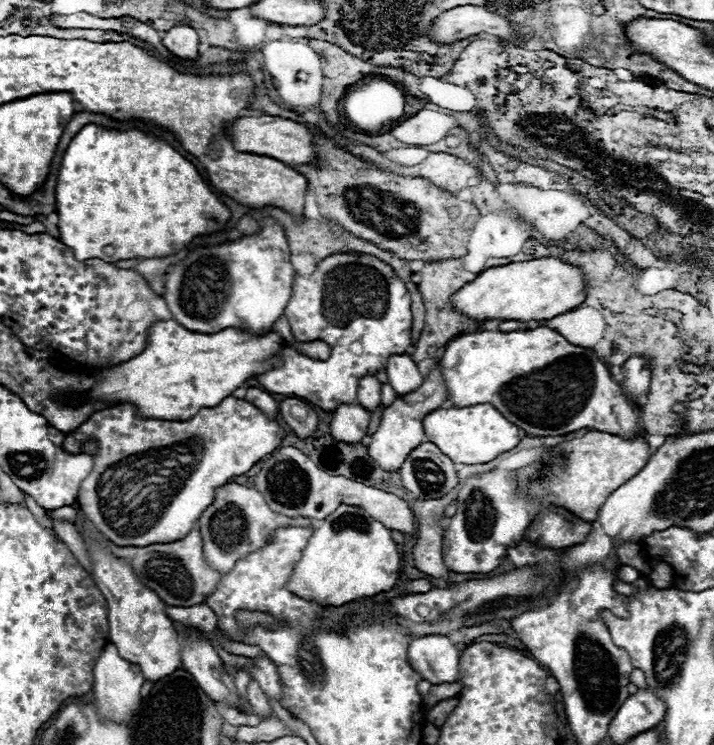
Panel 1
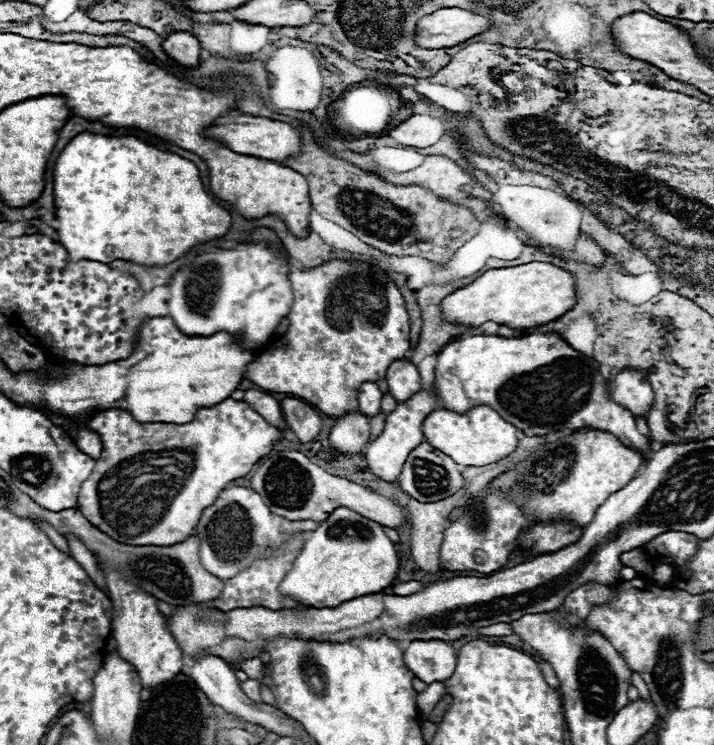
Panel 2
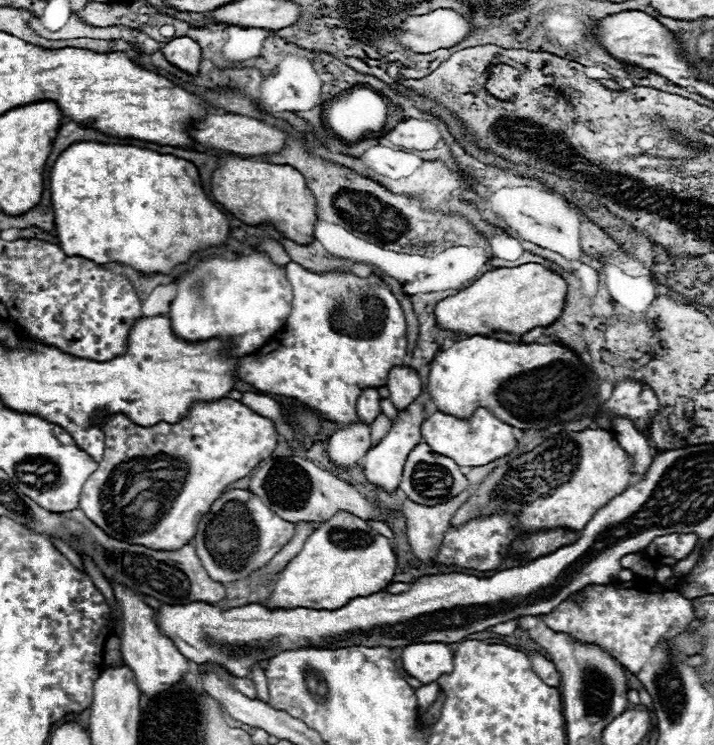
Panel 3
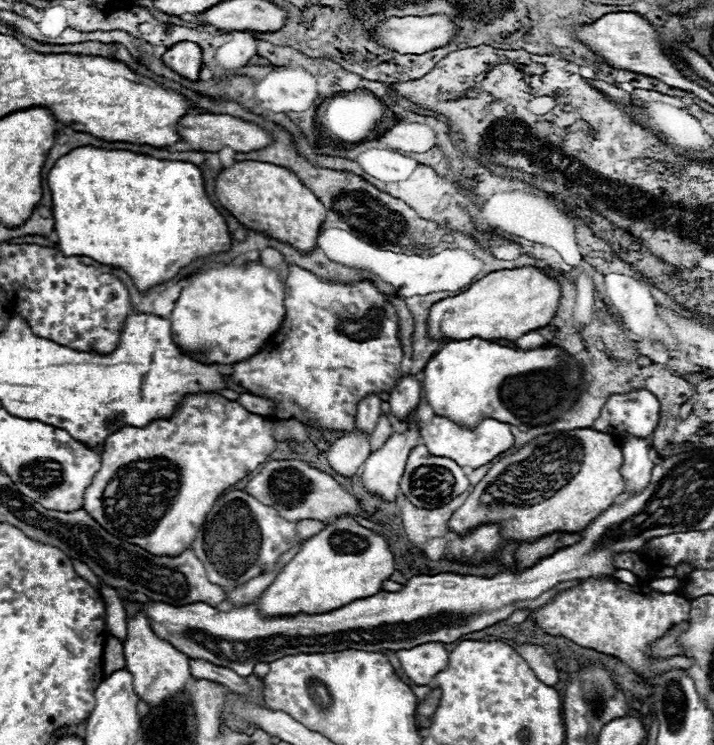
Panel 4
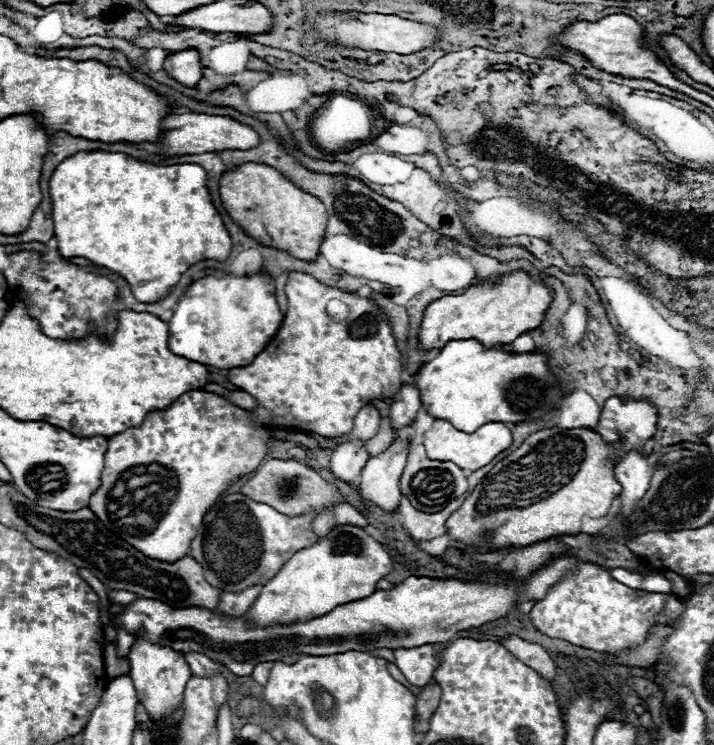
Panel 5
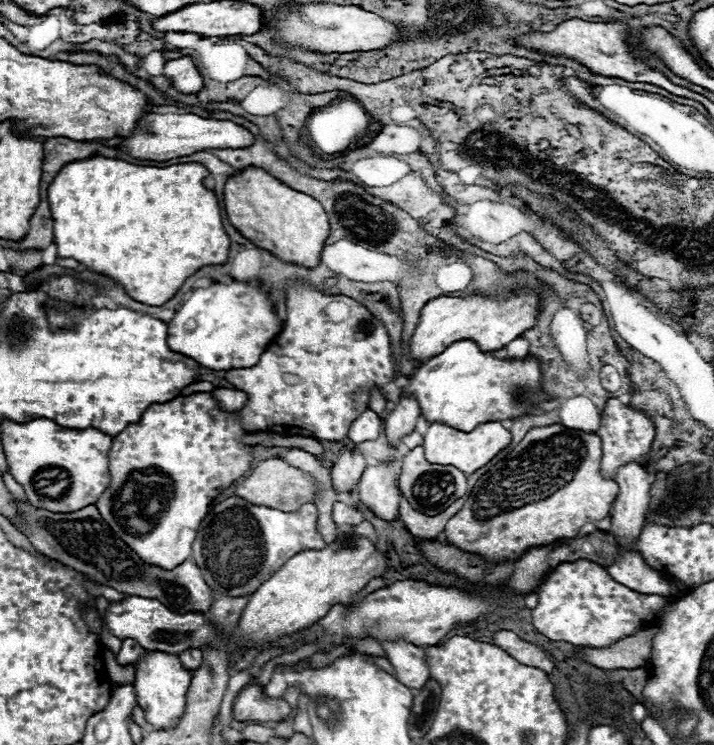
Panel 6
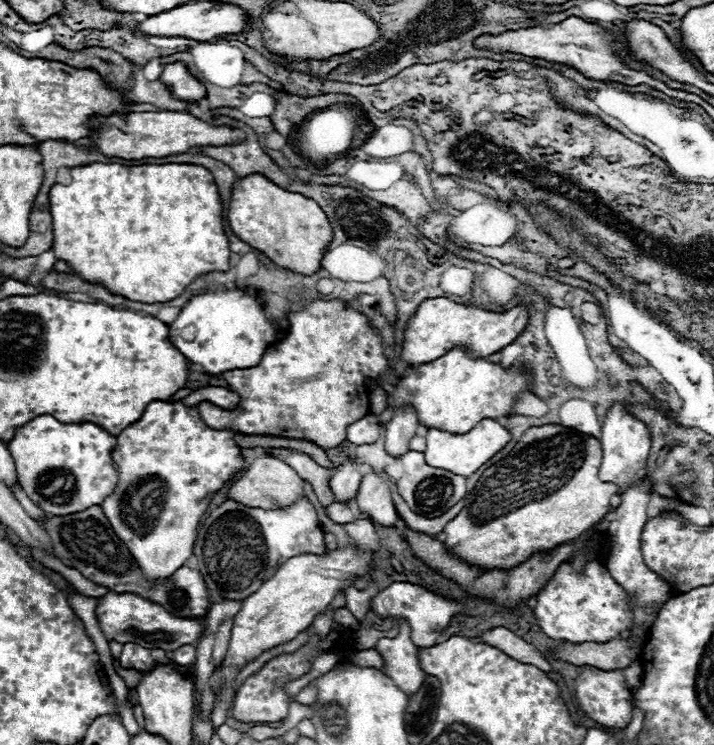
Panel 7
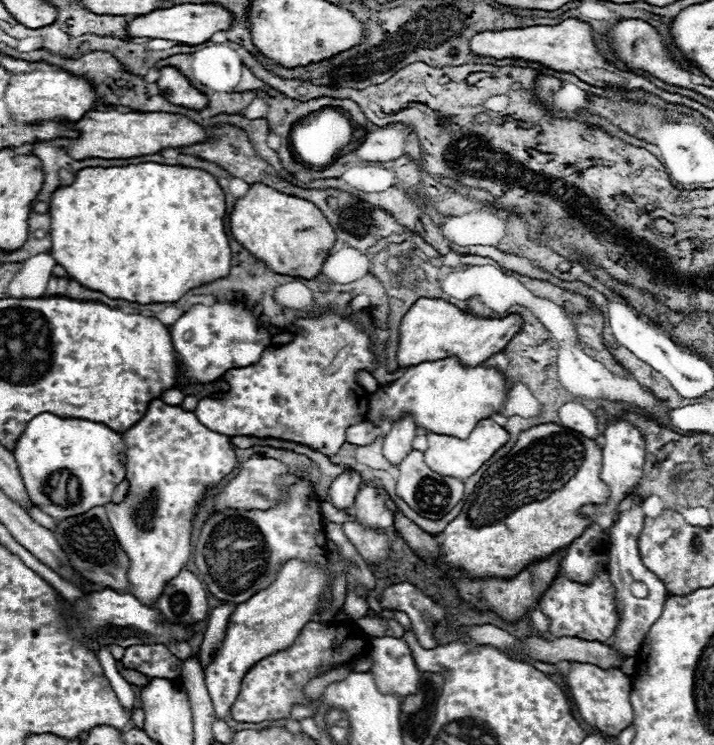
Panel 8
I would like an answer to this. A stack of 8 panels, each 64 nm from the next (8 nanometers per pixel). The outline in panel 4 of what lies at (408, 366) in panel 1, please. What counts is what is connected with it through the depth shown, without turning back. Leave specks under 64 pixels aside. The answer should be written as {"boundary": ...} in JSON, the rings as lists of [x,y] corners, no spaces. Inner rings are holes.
{"boundary":[[[402,376],[396,388],[390,392],[390,410],[398,420],[406,420],[420,404],[422,386],[412,376]]]}

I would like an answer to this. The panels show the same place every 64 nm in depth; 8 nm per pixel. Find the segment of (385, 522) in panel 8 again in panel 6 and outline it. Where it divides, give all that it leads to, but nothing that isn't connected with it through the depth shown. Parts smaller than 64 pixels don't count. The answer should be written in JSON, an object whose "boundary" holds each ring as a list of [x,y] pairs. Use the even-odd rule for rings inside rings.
{"boundary":[[[394,462],[368,466],[358,482],[358,498],[378,518],[386,522],[396,520],[400,492],[394,474]]]}

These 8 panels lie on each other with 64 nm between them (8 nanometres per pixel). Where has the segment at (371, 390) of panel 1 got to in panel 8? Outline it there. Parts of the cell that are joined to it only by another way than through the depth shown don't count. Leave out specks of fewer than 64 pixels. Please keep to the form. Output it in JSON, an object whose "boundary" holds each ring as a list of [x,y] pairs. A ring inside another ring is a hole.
{"boundary":[[[364,420],[364,422],[356,424],[356,426],[350,426],[346,430],[346,442],[356,444],[356,446],[366,446],[366,444],[370,444],[370,442],[376,440],[374,428],[376,426],[372,422],[368,422],[368,420]]]}

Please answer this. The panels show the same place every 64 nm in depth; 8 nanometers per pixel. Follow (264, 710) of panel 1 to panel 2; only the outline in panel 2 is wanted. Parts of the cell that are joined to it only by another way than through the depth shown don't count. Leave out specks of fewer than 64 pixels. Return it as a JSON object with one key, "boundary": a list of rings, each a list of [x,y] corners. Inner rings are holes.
{"boundary":[[[246,680],[246,682],[240,682],[240,688],[244,690],[244,694],[248,694],[248,698],[252,698],[254,702],[262,702],[260,700],[260,684],[256,680]]]}

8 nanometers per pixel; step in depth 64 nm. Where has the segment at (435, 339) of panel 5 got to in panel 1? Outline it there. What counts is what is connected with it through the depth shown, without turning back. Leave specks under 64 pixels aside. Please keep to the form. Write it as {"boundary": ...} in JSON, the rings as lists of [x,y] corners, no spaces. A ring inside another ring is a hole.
{"boundary":[[[536,258],[484,270],[468,286],[462,286],[450,298],[452,306],[476,320],[550,320],[584,302],[584,278],[580,268],[574,268],[558,258]]]}

